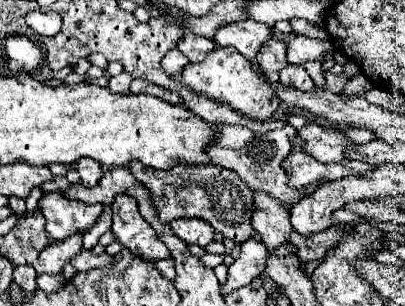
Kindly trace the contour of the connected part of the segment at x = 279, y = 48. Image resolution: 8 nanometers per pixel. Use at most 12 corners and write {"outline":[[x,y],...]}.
{"outline":[[263,43],[257,65],[267,73],[279,73],[289,65],[285,43]]}

